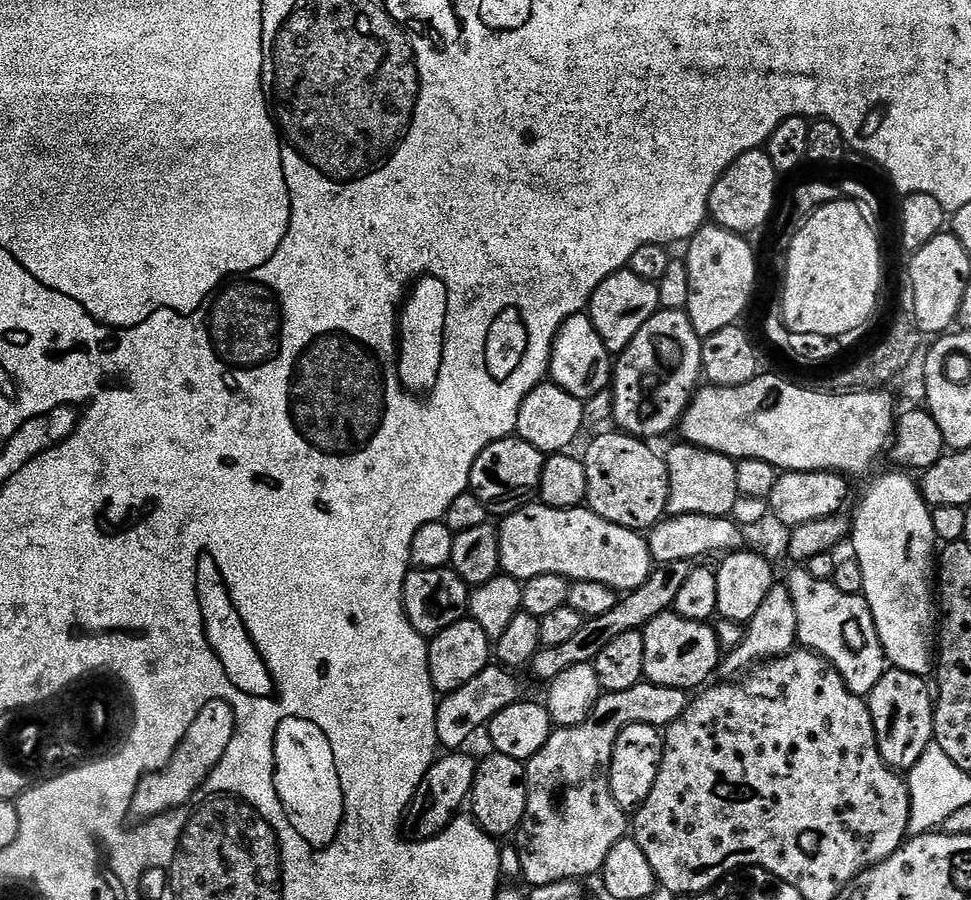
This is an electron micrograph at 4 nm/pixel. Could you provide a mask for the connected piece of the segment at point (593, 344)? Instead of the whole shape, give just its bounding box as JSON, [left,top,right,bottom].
[548,312,613,401]

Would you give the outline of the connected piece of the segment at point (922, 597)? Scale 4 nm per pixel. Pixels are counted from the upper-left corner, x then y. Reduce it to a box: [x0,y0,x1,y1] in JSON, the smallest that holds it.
[850,471,938,677]

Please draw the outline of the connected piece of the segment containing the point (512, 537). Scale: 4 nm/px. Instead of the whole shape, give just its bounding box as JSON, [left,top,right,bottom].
[498,502,654,594]

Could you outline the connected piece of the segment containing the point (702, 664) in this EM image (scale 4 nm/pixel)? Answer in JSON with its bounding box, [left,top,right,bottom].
[642,610,722,690]

